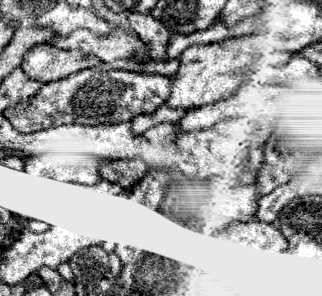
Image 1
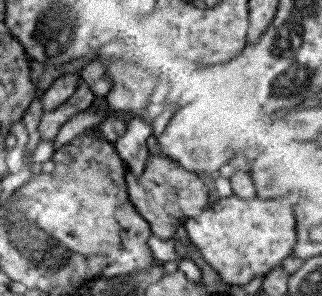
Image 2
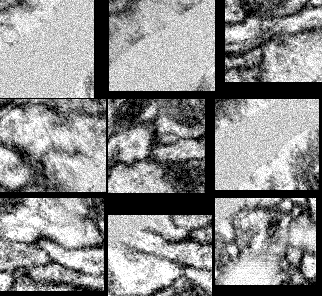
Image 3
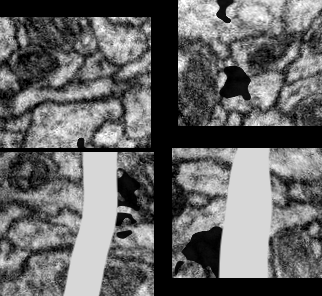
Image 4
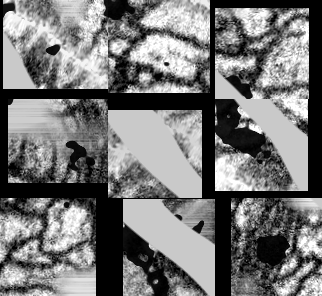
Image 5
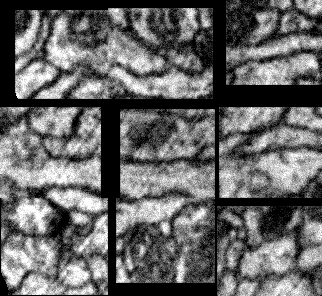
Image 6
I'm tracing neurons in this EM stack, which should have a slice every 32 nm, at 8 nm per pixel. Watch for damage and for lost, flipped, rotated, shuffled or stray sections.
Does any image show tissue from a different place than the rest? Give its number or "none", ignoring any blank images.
2

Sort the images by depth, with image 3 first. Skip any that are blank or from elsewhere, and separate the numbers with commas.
3, 6, 4, 1, 5

